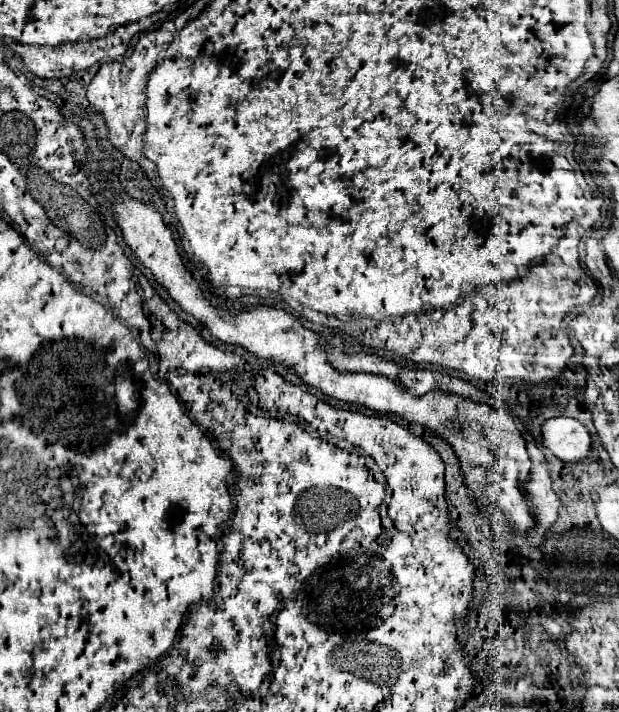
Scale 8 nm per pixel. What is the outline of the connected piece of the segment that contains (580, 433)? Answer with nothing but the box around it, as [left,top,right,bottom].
[542,417,590,461]

